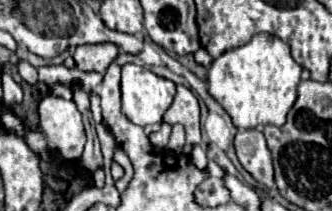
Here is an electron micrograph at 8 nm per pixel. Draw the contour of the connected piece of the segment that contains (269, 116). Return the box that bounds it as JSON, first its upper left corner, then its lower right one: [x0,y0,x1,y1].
[207,34,301,128]

